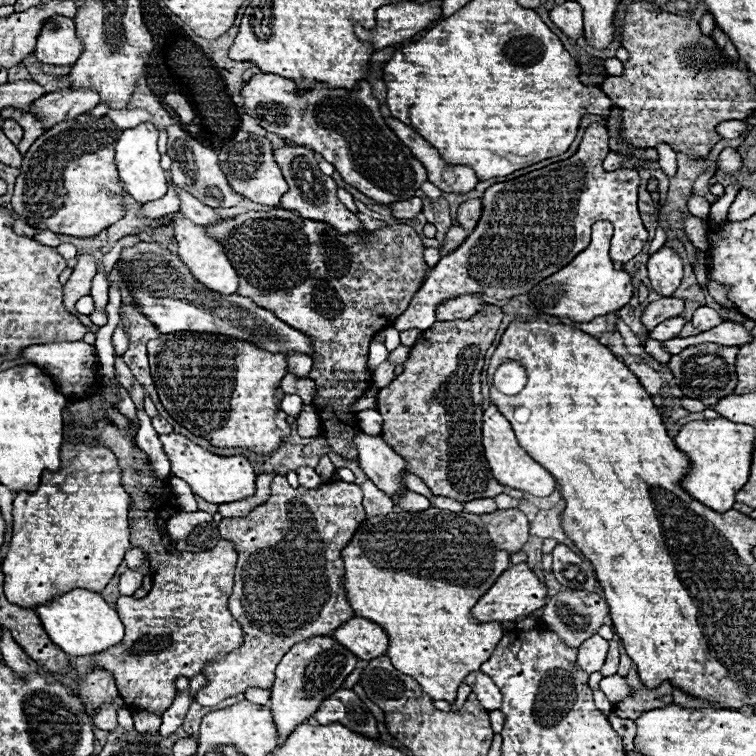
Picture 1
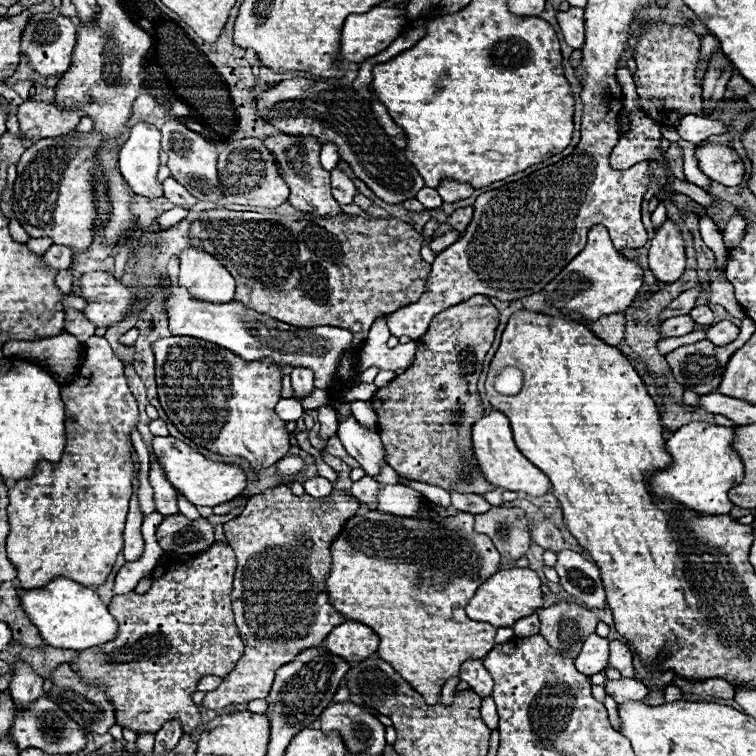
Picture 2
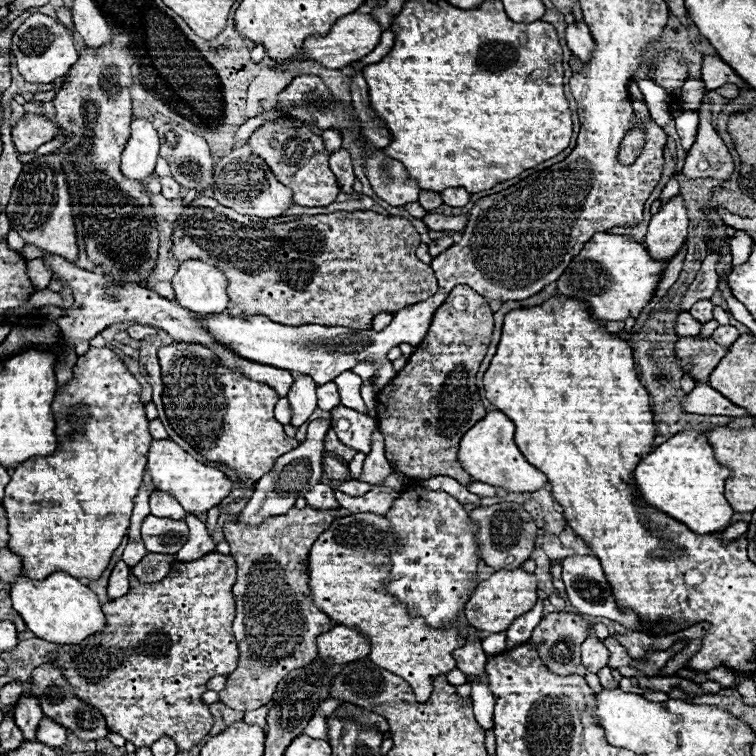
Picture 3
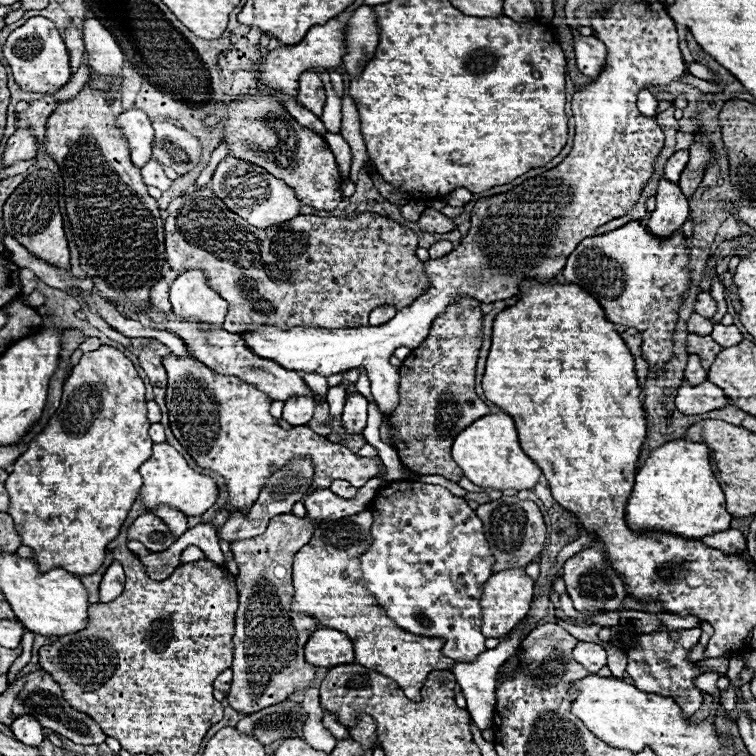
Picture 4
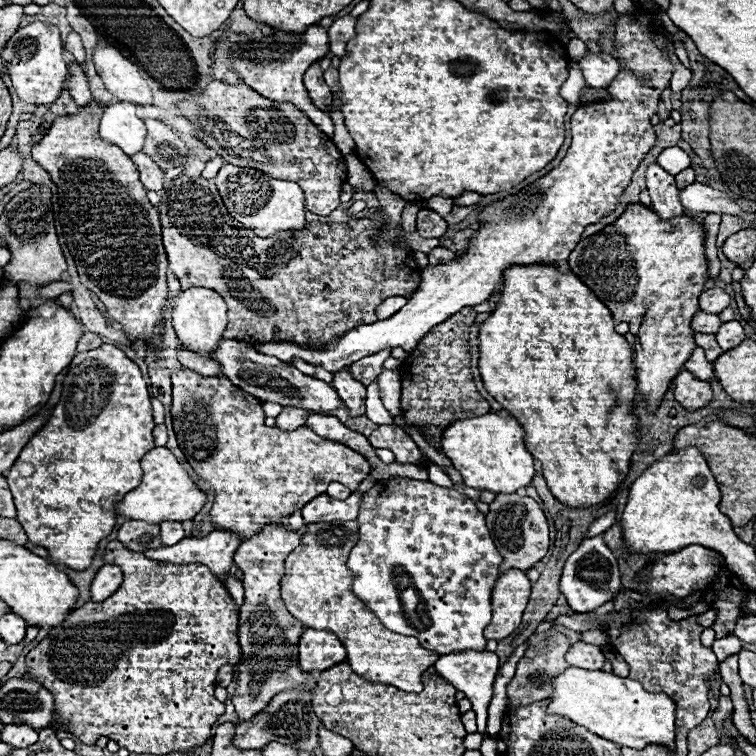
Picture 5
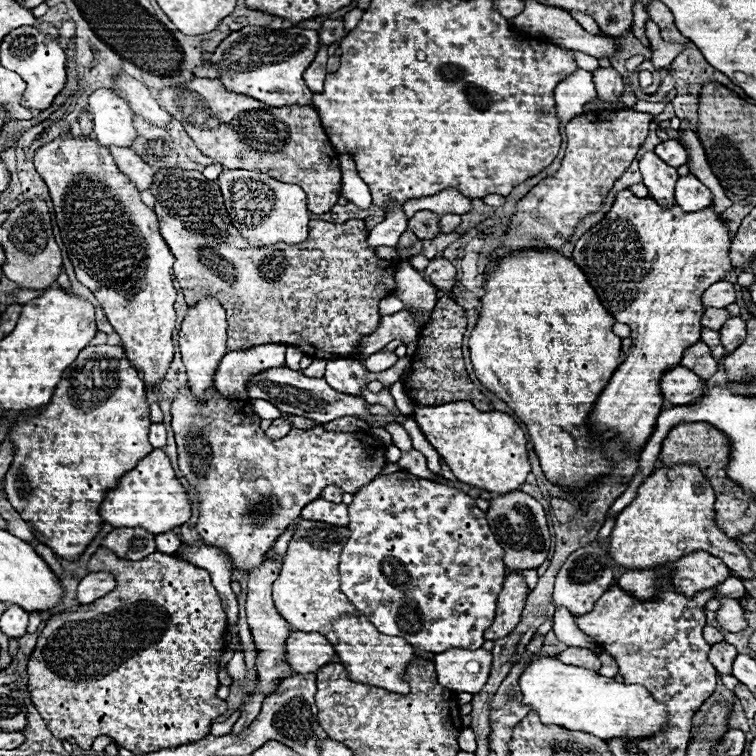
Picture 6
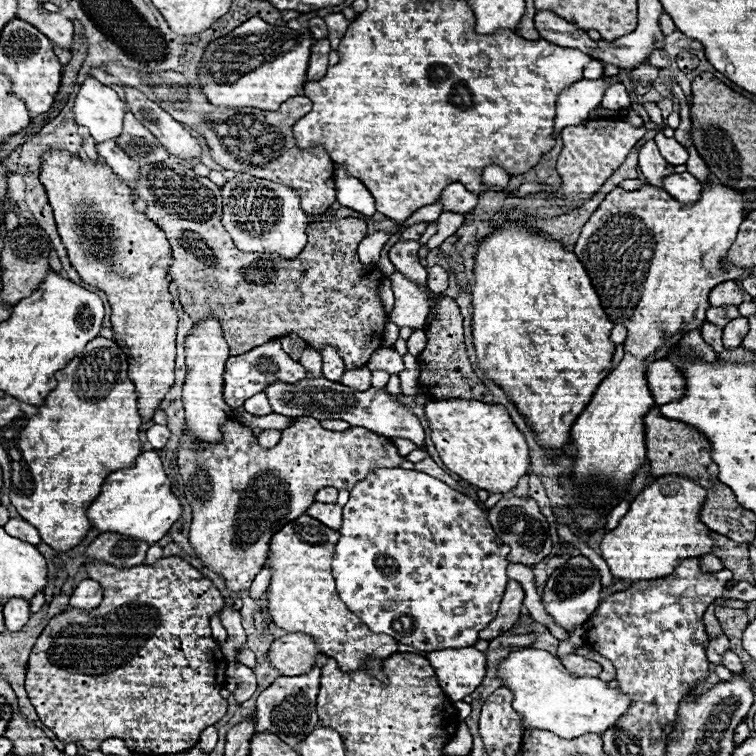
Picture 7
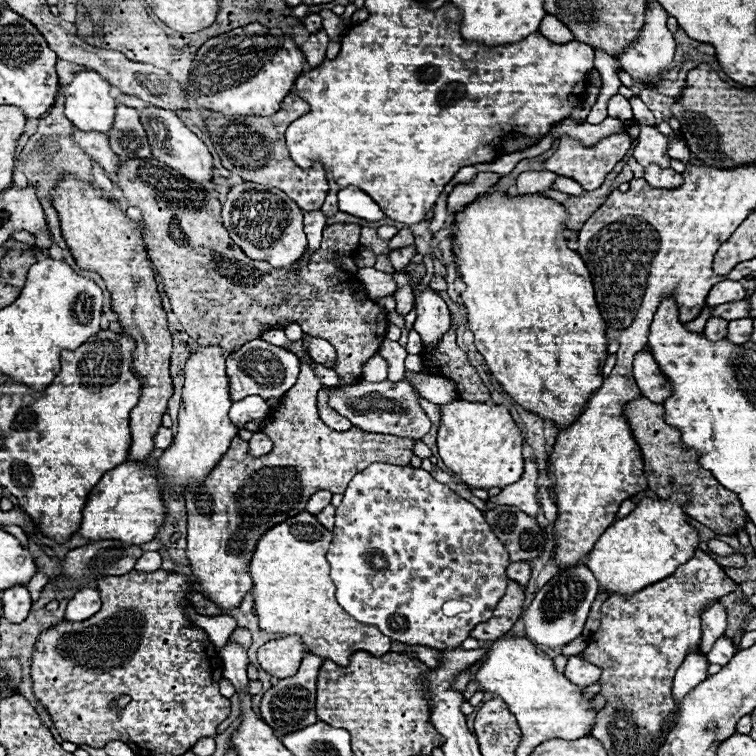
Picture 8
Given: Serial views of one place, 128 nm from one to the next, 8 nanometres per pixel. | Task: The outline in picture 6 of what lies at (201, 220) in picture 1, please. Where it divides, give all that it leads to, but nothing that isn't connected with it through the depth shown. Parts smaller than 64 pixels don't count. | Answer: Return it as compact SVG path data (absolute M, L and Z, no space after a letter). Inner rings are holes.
M110 148L118 168L138 186L138 190L148 190L152 186L156 170L146 164L134 150L130 148Z

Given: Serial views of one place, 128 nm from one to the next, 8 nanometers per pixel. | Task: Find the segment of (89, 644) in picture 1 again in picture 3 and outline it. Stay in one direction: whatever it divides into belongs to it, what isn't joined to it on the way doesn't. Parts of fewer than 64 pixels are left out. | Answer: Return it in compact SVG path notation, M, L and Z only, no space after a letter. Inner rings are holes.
M54 572L40 582L20 574L10 586L14 610L24 618L28 630L34 632L36 638L52 644L80 644L88 636L104 632L106 628L106 616L96 594L88 586L80 584L78 578L72 578L66 572Z

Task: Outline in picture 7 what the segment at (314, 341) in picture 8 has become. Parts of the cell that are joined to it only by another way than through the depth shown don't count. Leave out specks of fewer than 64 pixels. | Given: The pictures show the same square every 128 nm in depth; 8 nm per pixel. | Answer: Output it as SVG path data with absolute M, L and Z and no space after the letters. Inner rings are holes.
M330 346L324 348L322 350L322 362L324 362L324 366L322 366L324 378L328 378L332 382L340 382L342 374L344 374L344 364L342 364L338 352L334 348L330 348Z

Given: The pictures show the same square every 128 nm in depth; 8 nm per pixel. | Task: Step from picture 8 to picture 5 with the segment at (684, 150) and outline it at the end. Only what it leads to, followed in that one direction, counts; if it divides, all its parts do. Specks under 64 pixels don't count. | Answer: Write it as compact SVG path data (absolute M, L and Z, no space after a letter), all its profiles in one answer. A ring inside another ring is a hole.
M672 146L672 148L666 148L666 150L658 156L658 164L664 166L668 174L676 176L678 172L682 172L684 168L690 166L690 158L688 158L688 154L679 146Z

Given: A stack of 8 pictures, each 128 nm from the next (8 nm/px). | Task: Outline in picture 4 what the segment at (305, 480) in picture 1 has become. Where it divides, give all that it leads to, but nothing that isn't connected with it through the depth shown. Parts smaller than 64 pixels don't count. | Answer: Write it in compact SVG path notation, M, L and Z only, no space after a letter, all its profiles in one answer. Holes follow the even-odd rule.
M372 478L372 480L368 480L368 484L364 484L360 488L358 496L352 500L344 500L344 498L332 494L330 488L318 488L316 492L312 492L310 496L304 498L304 506L312 520L320 520L320 522L338 520L338 518L362 512L364 504L368 500L372 500L372 496L376 496L376 492L380 492L386 486L388 486L386 480Z

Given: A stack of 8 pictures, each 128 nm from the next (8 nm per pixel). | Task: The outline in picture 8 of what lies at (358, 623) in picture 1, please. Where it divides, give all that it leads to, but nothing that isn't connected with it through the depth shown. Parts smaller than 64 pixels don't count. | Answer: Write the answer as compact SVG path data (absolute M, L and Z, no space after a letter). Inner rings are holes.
M286 636L280 640L266 642L258 648L258 662L264 672L276 678L294 676L300 668L306 646L300 642L300 636Z

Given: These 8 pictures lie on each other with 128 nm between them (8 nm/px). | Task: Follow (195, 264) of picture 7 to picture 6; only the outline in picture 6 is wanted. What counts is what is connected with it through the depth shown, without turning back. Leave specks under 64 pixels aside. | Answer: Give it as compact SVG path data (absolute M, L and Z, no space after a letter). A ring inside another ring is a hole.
M168 168L168 170L158 170L156 180L150 188L156 196L156 204L154 204L154 212L158 216L158 224L160 224L160 234L166 240L166 244L170 246L176 262L174 262L174 276L180 282L180 288L184 292L184 298L188 304L196 302L200 296L212 294L220 300L220 304L224 304L226 312L228 312L228 350L236 350L236 348L252 348L256 344L292 344L298 346L306 356L310 358L346 358L350 354L356 352L360 338L364 338L368 332L376 330L376 324L380 322L380 312L378 312L378 304L382 298L394 294L396 290L396 270L398 270L398 262L392 260L382 260L376 256L376 252L370 252L368 240L366 240L366 228L362 220L348 220L344 224L332 224L332 222L324 222L324 220L312 220L308 226L308 238L302 244L272 244L272 246L252 246L246 238L240 236L240 232L232 226L230 216L224 208L222 202L222 194L216 182L206 180L200 172L190 172L190 170L178 170L178 168Z

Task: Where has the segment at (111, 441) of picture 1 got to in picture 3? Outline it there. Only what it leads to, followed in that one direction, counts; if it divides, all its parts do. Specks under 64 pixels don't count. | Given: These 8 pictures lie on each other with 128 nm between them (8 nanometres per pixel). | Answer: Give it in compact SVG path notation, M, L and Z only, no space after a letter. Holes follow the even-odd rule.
M210 552L188 564L182 562L180 568L174 568L174 574L152 584L140 584L131 572L128 594L102 606L108 622L104 632L86 638L78 646L60 646L58 656L56 652L50 654L50 664L62 668L76 694L104 714L108 730L122 734L136 748L152 746L158 738L172 736L178 750L190 750L212 728L208 704L200 702L206 682L214 676L230 674L238 666L238 644L232 636L234 580L236 562L220 552Z

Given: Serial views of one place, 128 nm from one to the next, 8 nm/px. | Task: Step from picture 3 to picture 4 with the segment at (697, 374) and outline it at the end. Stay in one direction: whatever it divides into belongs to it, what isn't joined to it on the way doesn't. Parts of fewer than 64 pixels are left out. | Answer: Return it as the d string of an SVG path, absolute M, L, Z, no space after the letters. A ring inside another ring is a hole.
M688 334L686 340L686 350L688 354L698 354L702 366L708 370L710 364L714 362L714 356L722 350L722 346L718 346L710 336L696 336L696 334Z

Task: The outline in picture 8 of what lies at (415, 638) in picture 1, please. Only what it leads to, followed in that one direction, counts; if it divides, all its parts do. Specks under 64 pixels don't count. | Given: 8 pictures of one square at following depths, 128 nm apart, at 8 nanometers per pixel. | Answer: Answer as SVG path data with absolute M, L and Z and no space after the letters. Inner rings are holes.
M302 512L300 516L294 516L292 520L286 520L276 528L270 528L262 536L250 564L250 574L254 580L250 592L254 594L254 610L260 618L260 628L264 632L274 632L274 634L302 636L302 642L312 654L328 658L338 666L346 666L350 656L360 650L374 656L384 656L390 652L392 640L380 634L378 628L356 622L348 612L344 612L344 608L340 608L340 604L334 598L334 582L330 580L330 564L326 560L330 542L332 542L332 532L326 530L322 524L318 524L318 520L308 512Z

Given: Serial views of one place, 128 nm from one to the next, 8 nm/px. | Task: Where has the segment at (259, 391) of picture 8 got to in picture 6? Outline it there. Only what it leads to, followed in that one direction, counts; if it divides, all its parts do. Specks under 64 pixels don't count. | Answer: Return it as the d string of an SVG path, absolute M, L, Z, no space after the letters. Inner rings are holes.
M262 344L248 350L226 352L214 374L216 390L238 400L248 398L246 382L264 368L276 368L284 364L284 352L284 344ZM313 359L311 365L302 370L305 376L313 378L322 378L325 373L327 360L326 359Z

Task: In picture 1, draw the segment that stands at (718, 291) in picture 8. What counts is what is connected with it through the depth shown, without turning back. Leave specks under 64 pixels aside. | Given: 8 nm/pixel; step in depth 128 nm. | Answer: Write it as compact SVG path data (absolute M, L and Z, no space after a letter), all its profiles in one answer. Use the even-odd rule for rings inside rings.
M700 306L696 312L694 312L694 316L692 316L692 326L698 330L698 332L708 332L710 328L714 328L716 324L720 324L722 322L722 318L720 318L720 314L716 312L716 310L712 310L712 308L708 308L708 306Z

